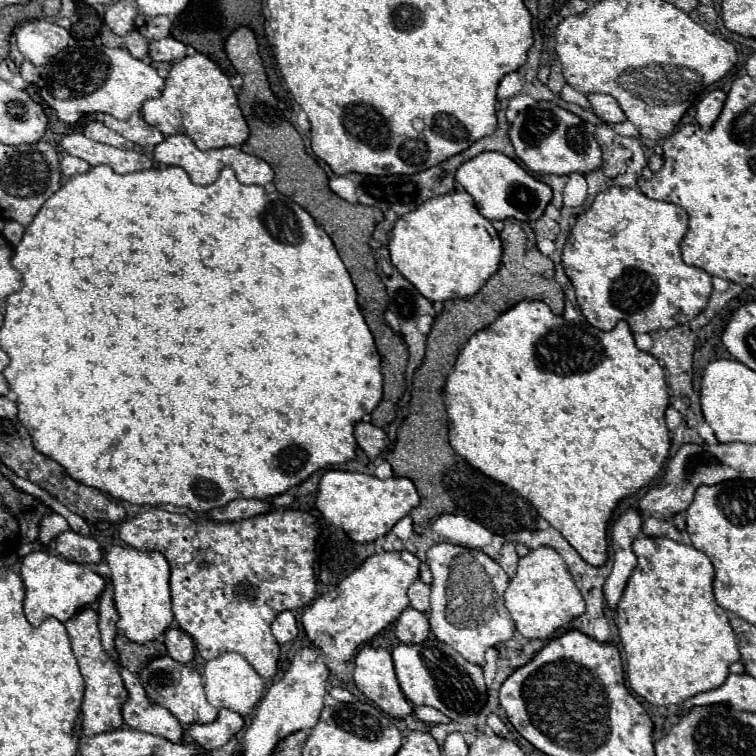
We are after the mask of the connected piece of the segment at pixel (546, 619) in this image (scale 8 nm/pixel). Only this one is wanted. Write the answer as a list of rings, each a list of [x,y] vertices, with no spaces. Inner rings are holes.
[[[534,548],[518,560],[518,568],[504,592],[504,606],[512,614],[514,630],[524,638],[548,638],[558,626],[584,612],[584,598],[576,588],[562,556],[552,548]]]

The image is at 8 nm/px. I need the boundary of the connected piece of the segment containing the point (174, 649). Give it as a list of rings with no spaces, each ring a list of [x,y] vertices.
[[[168,628],[164,632],[164,644],[168,654],[178,660],[178,662],[190,662],[192,654],[194,654],[194,646],[192,646],[192,638],[182,632],[180,628]]]

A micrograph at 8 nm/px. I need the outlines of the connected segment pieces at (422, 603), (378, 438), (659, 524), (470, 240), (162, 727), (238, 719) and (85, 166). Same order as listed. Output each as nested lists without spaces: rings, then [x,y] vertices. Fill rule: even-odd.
[[[416,580],[416,582],[410,586],[408,596],[410,596],[412,606],[414,606],[416,610],[426,612],[426,610],[430,608],[430,602],[428,602],[428,596],[430,596],[430,586],[428,586],[428,584],[424,584],[422,580]]]
[[[372,422],[356,424],[357,445],[370,460],[379,456],[390,444],[386,432]]]
[[[644,514],[642,516],[644,524],[642,524],[642,532],[646,536],[668,536],[672,540],[682,540],[684,532],[680,528],[676,528],[670,520],[660,520],[658,516],[652,516],[652,514]]]
[[[464,190],[434,196],[416,210],[400,216],[390,232],[392,264],[430,300],[474,296],[498,270],[502,244],[492,222],[480,214]]]
[[[122,670],[122,678],[130,690],[130,700],[124,706],[124,720],[136,730],[142,730],[142,732],[148,732],[172,742],[182,742],[184,728],[176,720],[176,716],[172,716],[168,708],[152,702],[146,696],[146,690],[138,682],[136,674]]]
[[[220,708],[218,718],[214,722],[194,724],[188,732],[200,748],[214,750],[214,748],[222,748],[230,740],[230,736],[234,736],[242,728],[244,728],[244,718],[238,712]]]
[[[64,156],[62,162],[60,162],[60,170],[62,170],[64,176],[72,178],[72,176],[76,176],[76,174],[88,172],[88,170],[90,170],[90,164],[84,162],[84,160],[80,160],[80,158],[76,158],[76,156]]]

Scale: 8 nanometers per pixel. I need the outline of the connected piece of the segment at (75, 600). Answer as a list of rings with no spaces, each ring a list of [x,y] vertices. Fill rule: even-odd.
[[[32,552],[22,560],[20,576],[26,584],[24,616],[32,626],[38,626],[44,618],[52,616],[60,622],[72,618],[82,606],[94,602],[104,590],[104,578],[92,572],[86,564],[76,564],[48,552]]]

